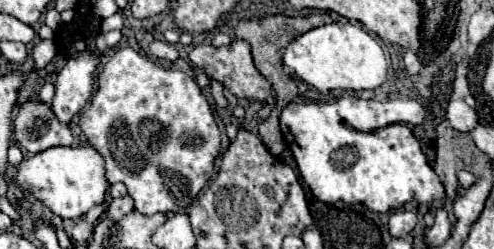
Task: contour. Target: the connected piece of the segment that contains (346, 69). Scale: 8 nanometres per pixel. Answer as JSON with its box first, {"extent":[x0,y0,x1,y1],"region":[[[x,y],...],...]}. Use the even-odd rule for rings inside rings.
{"extent":[284,23,388,91],"region":[[[330,23],[316,27],[296,37],[284,53],[284,65],[288,65],[302,81],[314,85],[320,91],[330,89],[376,89],[386,81],[388,63],[382,47],[362,27],[350,23]]]}

